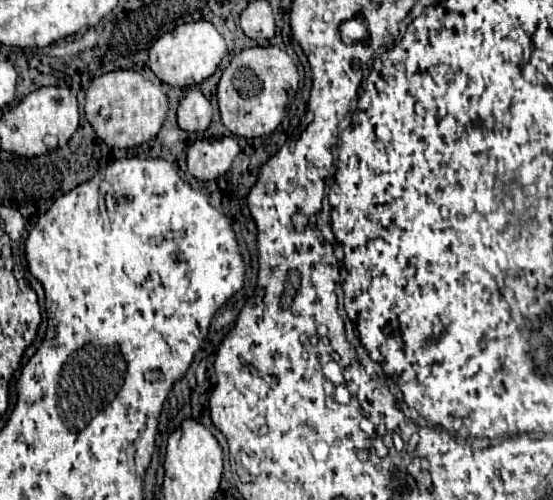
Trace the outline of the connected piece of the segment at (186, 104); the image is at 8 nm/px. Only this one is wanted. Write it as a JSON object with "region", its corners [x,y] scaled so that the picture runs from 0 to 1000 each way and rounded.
{"region":[[[360,176],[342,180],[342,188],[324,204],[320,244],[327,260],[371,264],[382,244],[382,208]]]}

